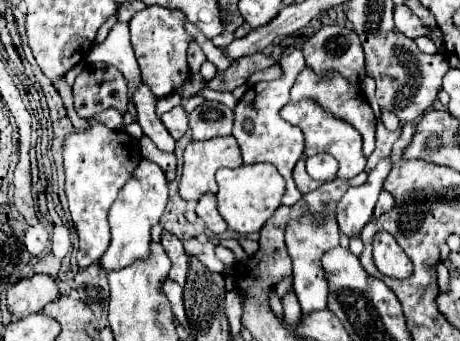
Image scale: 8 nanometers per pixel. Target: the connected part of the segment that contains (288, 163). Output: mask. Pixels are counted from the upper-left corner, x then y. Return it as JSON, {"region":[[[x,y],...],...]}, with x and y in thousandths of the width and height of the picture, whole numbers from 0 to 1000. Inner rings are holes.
{"region":[[[637,147],[633,164],[615,164],[615,176],[607,182],[611,188],[611,229],[602,235],[589,235],[589,240],[563,240],[554,246],[550,258],[537,264],[537,276],[520,293],[515,317],[507,323],[511,334],[511,370],[507,370],[507,399],[515,405],[520,416],[520,434],[524,434],[524,452],[528,452],[528,475],[533,481],[559,481],[559,469],[580,469],[585,481],[593,481],[607,510],[620,522],[624,534],[624,557],[620,557],[620,575],[611,587],[615,604],[637,604],[641,592],[654,587],[654,563],[650,551],[641,545],[637,534],[637,493],[646,481],[646,469],[659,457],[659,387],[650,387],[646,370],[620,358],[611,340],[607,340],[607,323],[628,299],[628,264],[646,229],[646,217],[654,211],[654,199],[663,194],[663,176],[659,176],[659,158],[654,147]],[[533,352],[550,352],[554,364],[554,381],[550,393],[537,393],[528,381],[528,358]]]}

